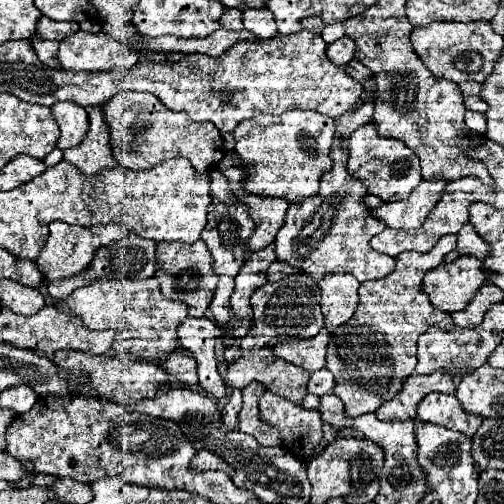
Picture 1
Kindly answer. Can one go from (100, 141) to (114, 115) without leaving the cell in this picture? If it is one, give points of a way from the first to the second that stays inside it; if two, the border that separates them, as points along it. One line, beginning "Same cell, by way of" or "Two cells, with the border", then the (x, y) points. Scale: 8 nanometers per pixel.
Two cells, with the border (102, 106), (103, 118), (108, 126), (107, 132), (110, 133), (110, 147), (118, 165)

